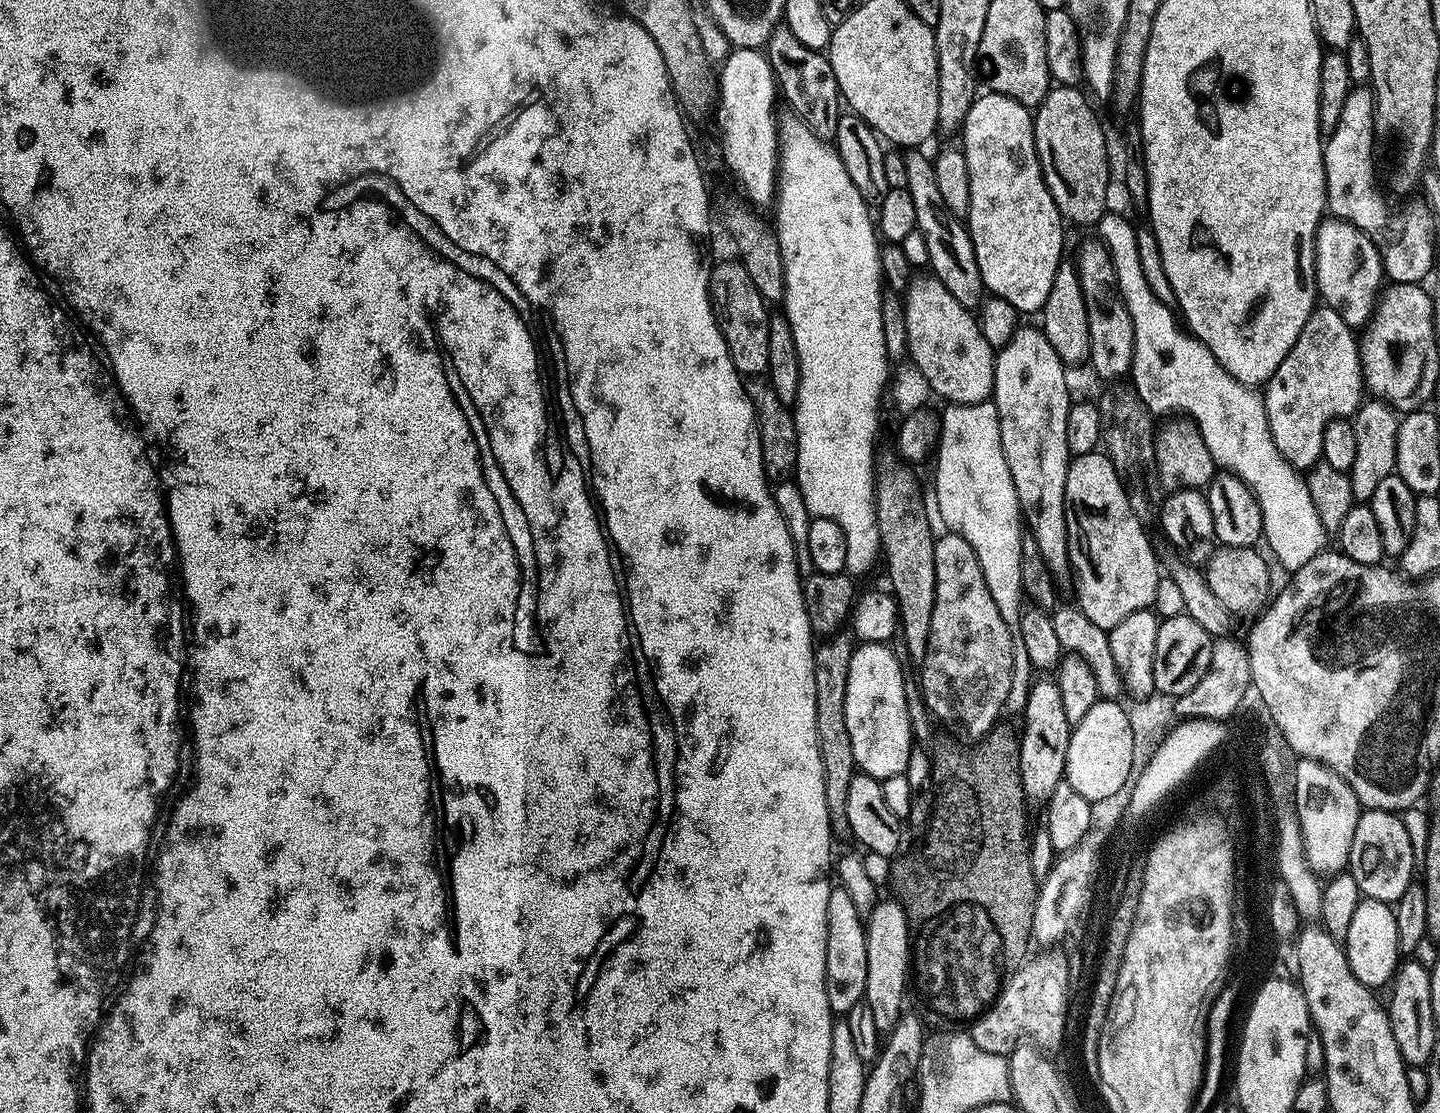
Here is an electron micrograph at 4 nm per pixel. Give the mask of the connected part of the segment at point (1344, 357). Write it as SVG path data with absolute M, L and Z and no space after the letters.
M1317 307L1298 342L1294 342L1290 354L1274 370L1262 392L1268 428L1286 462L1297 470L1319 465L1324 454L1322 438L1328 424L1355 417L1365 392L1357 333L1333 308Z

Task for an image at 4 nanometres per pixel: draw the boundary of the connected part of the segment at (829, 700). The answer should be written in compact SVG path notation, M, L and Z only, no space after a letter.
M814 680L814 694L816 737L819 740L819 752L822 754L828 818L833 831L844 832L848 829L845 800L849 796L850 782L856 775L856 759L853 746L850 745L850 730L846 730L846 684L820 684L820 680Z

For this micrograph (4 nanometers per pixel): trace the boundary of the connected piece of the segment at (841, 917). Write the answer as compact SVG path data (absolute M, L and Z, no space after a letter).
M833 887L828 899L828 957L826 958L826 987L828 1004L836 1014L847 1014L855 1004L864 1000L866 986L866 924L854 906L850 894L842 887Z

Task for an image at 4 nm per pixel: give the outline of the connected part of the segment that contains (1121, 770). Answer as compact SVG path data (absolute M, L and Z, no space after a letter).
M1099 699L1090 710L1086 710L1086 718L1082 718L1072 728L1072 736L1068 739L1068 753L1064 774L1066 780L1082 797L1088 801L1110 798L1118 791L1125 791L1126 778L1129 777L1131 759L1133 757L1134 737L1131 734L1131 718L1129 709L1120 705L1115 699Z

